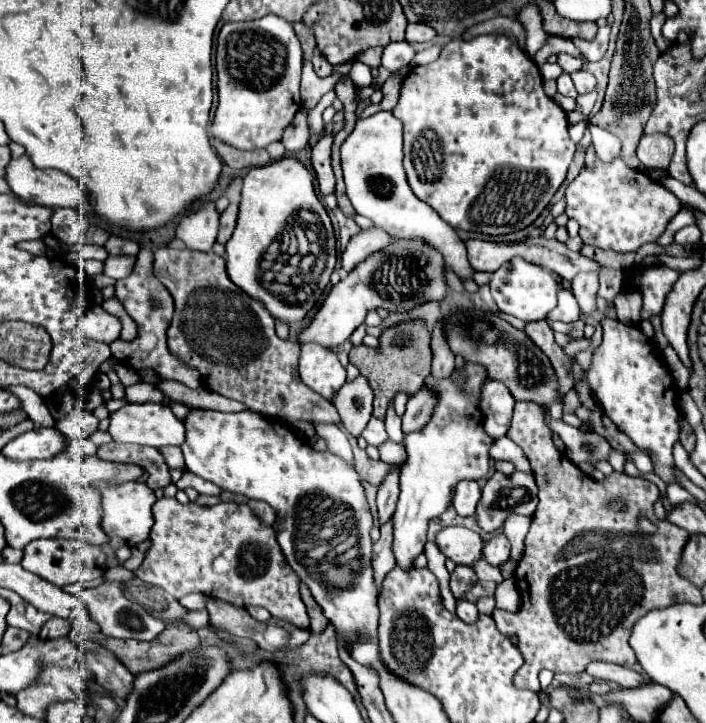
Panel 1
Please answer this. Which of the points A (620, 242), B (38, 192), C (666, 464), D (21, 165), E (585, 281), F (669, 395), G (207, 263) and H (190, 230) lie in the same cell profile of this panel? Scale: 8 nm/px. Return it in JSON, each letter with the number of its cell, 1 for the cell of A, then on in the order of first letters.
{"A":1,"B":2,"C":3,"D":2,"E":4,"F":3,"G":5,"H":6}

